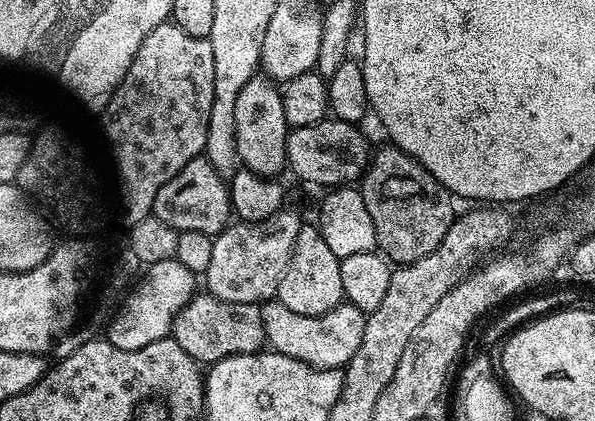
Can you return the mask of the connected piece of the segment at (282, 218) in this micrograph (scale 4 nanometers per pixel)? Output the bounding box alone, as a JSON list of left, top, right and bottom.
[203,206,303,306]

